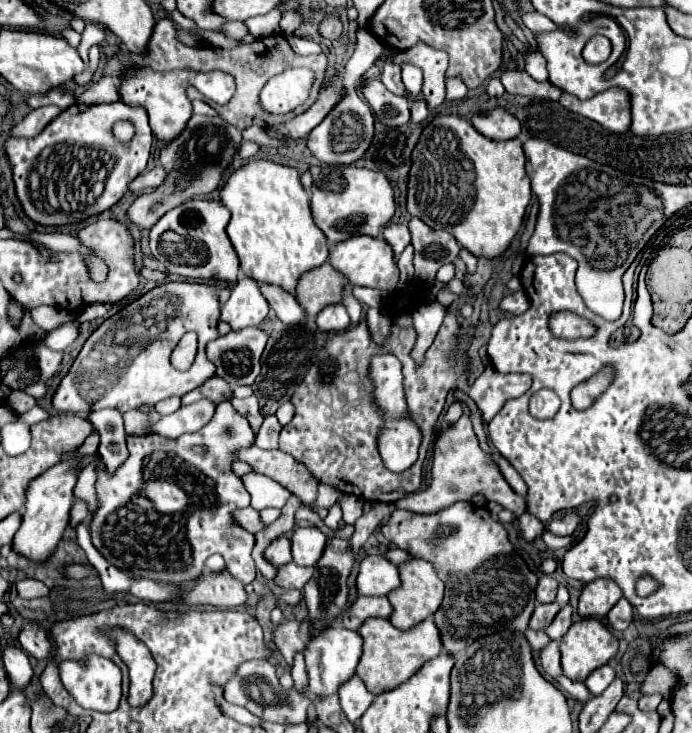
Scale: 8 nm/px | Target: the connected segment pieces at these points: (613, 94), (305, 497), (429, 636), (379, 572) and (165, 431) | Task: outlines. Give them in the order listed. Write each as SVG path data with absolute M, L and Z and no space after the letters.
M609 88L591 100L579 100L563 92L559 102L575 114L595 120L609 132L625 134L631 128L631 102L625 88Z
M249 446L249 448L238 450L237 458L251 464L255 468L255 472L261 472L261 474L273 478L275 482L285 486L291 494L301 498L301 502L305 506L313 508L313 504L317 500L319 482L293 456L289 456L281 450L261 450L257 446Z
M367 618L359 628L359 634L363 638L363 654L359 658L355 676L359 676L365 682L371 694L393 690L411 674L415 674L415 670L419 670L423 662L439 656L441 652L439 630L431 618L409 630L397 630L387 618Z
M365 556L359 562L359 574L355 578L359 596L385 596L399 586L397 566L383 556Z
M199 400L187 406L181 406L177 412L163 416L159 422L153 424L155 432L165 438L179 438L185 432L201 430L215 412L213 400Z

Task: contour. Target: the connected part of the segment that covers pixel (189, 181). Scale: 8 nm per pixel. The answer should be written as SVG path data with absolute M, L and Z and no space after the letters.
M193 114L187 128L183 130L181 138L173 140L169 146L161 148L159 162L169 172L163 186L157 190L139 196L133 206L129 208L129 218L139 224L141 228L151 228L167 210L183 204L185 200L197 196L197 194L209 194L217 188L221 172L229 166L229 160L235 156L237 146L243 142L239 128L233 124L227 124L221 116L209 118Z

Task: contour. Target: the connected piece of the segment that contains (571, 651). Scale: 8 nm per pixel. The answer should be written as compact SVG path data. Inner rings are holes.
M581 618L571 624L559 644L563 674L575 682L585 682L593 670L615 656L617 648L617 638L599 620Z

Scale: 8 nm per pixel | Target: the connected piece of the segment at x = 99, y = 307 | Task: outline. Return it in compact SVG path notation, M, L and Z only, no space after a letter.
M97 303L85 306L83 312L78 317L80 322L91 322L92 320L103 317L107 313L105 304Z

